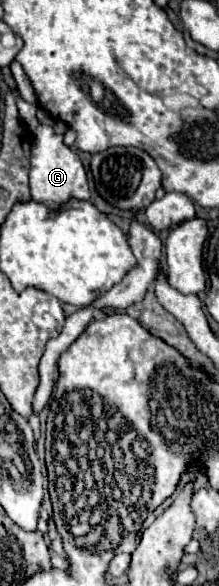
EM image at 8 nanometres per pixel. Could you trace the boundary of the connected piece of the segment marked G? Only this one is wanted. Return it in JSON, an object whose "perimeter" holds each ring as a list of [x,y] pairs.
{"perimeter":[[[42,126],[34,130],[32,140],[32,158],[30,158],[30,190],[32,198],[38,202],[46,202],[50,208],[58,208],[68,198],[88,200],[90,188],[88,188],[88,176],[80,162],[80,156],[64,144],[62,134],[56,134],[52,126]]]}

